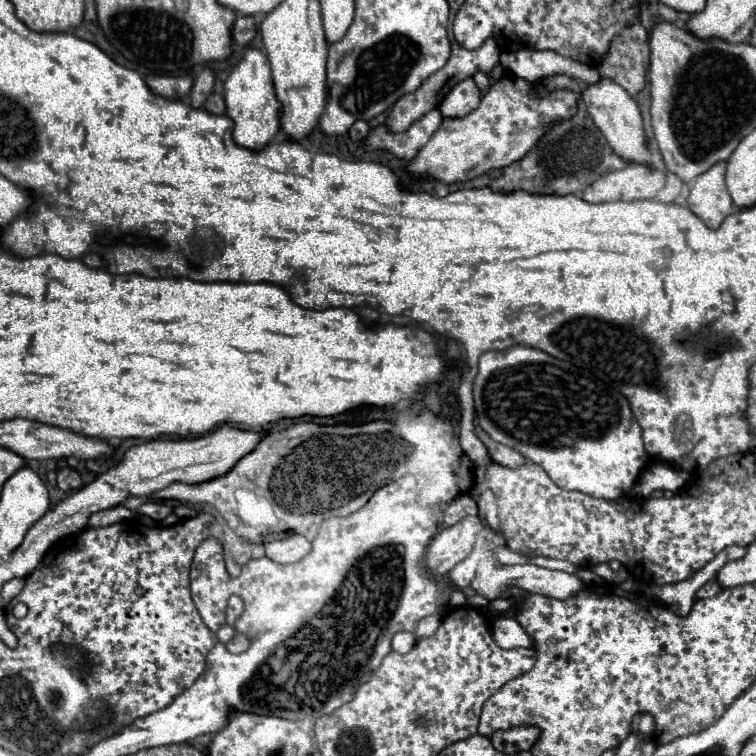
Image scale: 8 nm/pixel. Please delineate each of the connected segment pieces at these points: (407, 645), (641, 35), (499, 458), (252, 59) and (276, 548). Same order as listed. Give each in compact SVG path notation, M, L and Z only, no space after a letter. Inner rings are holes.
M396 633L392 637L392 649L396 653L408 653L416 643L416 635L414 633Z
M639 22L626 25L620 35L610 43L608 53L598 63L602 77L614 79L632 97L638 95L646 85L645 56L648 50L648 32Z
M476 421L476 433L478 433L478 437L482 439L482 443L488 447L488 452L493 462L506 465L506 467L520 467L520 465L526 461L526 459L524 459L518 451L514 451L512 447L506 447L506 445L502 445L502 443L492 441L492 439L480 429L478 421ZM498 449L500 449L500 453L498 453Z
M256 47L248 49L242 61L232 69L232 73L224 83L224 99L226 99L226 115L236 123L234 141L240 147L248 147L248 149L266 147L280 133L282 103L274 93L270 63L260 49Z
M288 535L286 539L270 541L264 545L266 557L276 563L296 563L310 551L310 541L302 535Z

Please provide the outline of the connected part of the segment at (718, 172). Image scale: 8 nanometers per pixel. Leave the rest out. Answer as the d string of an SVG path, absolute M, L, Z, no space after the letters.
M720 161L698 175L690 187L688 209L698 215L708 227L718 227L726 215L734 211L732 197L724 181L726 163Z

